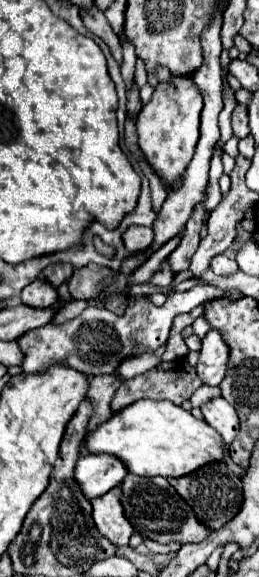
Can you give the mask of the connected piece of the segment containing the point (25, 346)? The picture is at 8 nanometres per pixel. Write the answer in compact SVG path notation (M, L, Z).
M198 284L192 290L186 292L176 292L166 298L166 304L156 308L148 298L138 298L134 306L128 306L122 316L106 310L106 308L86 308L80 316L62 322L62 324L46 324L42 328L30 330L22 334L16 342L24 354L22 370L26 374L30 372L42 372L46 370L52 362L66 362L68 366L88 374L88 376L98 376L98 374L110 374L120 366L122 360L126 360L134 348L140 348L142 352L152 352L158 346L164 346L168 340L168 332L172 328L172 318L180 312L190 312L194 306L200 302L208 302L212 298L222 298L224 292L220 288L208 286L208 284Z

